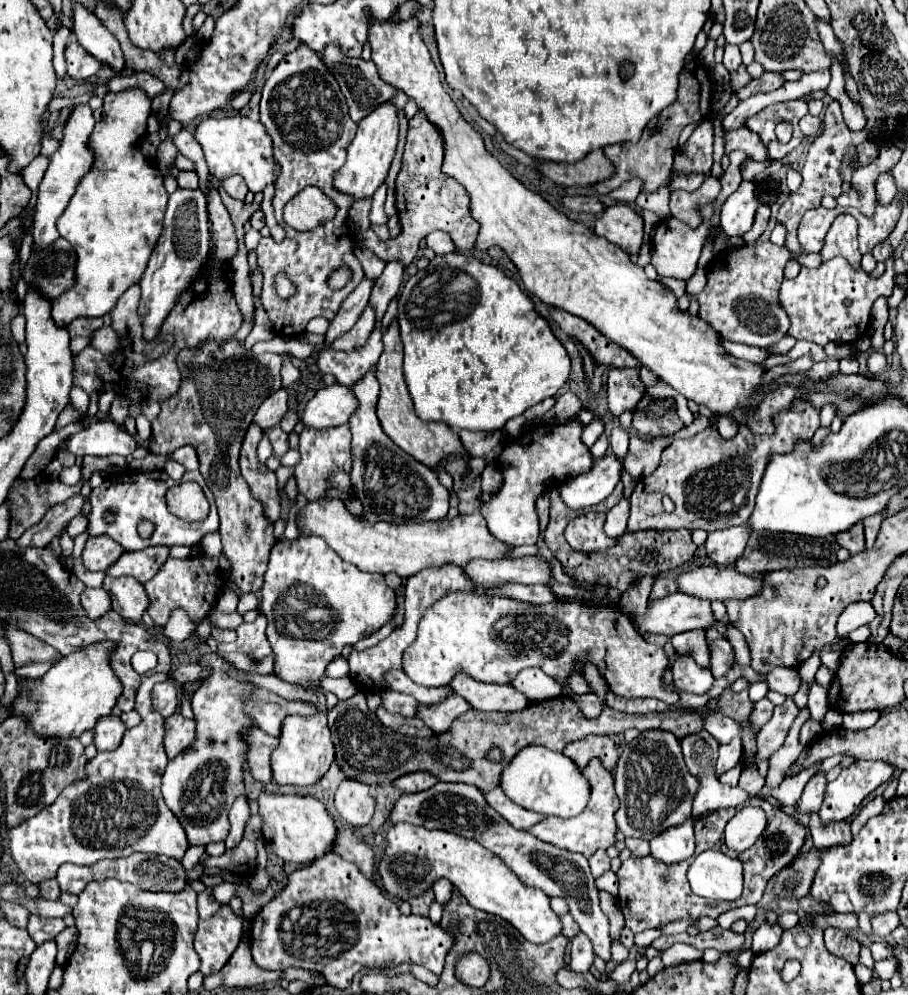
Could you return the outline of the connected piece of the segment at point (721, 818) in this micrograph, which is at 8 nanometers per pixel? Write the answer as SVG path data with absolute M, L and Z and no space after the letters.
M715 810L709 816L695 820L695 840L697 840L697 850L695 856L701 854L703 850L715 848L725 854L731 854L731 850L723 842L723 828L729 822L729 810Z

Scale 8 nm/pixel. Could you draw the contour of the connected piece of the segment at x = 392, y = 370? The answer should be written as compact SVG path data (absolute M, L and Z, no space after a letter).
M393 318L393 322L383 330L383 354L377 362L377 370L375 376L381 384L381 394L379 394L379 402L377 402L377 418L385 430L385 434L407 454L411 454L415 460L423 462L429 468L435 468L437 462L449 454L465 454L463 444L457 436L457 432L453 432L449 426L443 426L443 422L423 422L415 410L413 410L413 402L401 372L401 364L403 364L403 344L399 338L399 322L397 318Z

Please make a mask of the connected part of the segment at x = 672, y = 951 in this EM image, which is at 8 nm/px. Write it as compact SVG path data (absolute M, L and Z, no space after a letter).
M675 944L667 950L658 951L650 946L646 949L644 956L651 960L651 958L659 957L663 960L665 966L675 966L675 964L683 964L683 962L691 962L691 960L699 960L701 958L701 950L687 946L687 944Z

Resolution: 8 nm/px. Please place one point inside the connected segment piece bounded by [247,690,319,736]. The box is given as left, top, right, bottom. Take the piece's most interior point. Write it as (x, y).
(268, 711)

